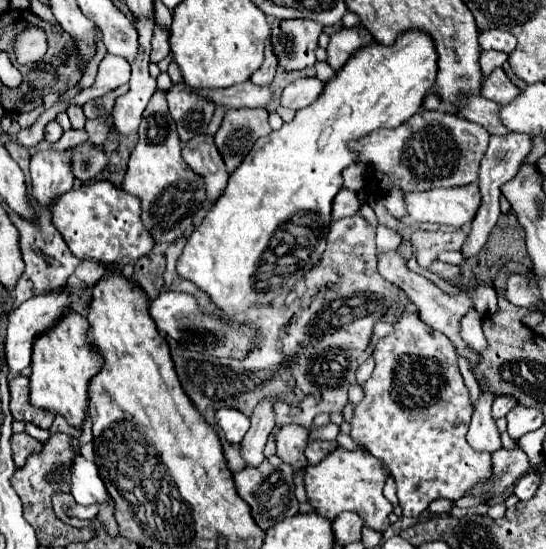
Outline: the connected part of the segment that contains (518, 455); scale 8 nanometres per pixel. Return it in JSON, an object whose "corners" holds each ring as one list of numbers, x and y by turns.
{"corners":[[519,447,513,451,499,449,493,453,493,469,495,469,495,477,491,477,491,481,483,481,475,485,471,493,465,493,457,501,457,507,483,505,487,503,487,493,491,493,491,499,497,499,507,487,517,483,517,479,529,469,529,459]]}

